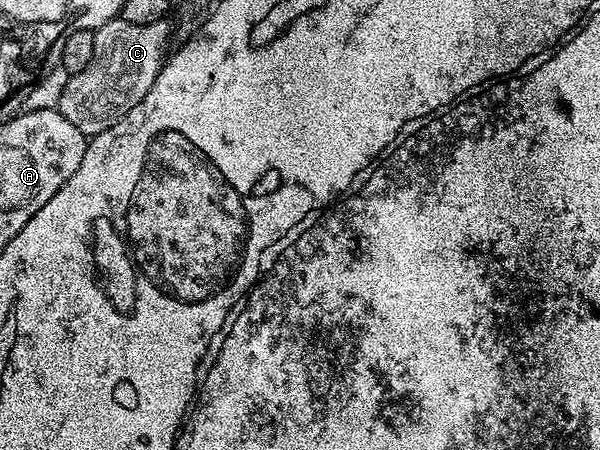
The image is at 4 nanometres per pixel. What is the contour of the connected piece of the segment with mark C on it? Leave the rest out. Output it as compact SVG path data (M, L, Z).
M122 16L109 20L109 24L101 24L101 28L94 30L93 60L81 68L81 72L70 75L65 84L65 92L61 92L61 100L57 109L69 124L74 124L81 133L94 136L113 128L129 108L141 104L145 92L153 88L153 80L157 80L159 70L164 64L165 53L163 49L167 41L172 41L173 26L170 21L154 22L153 24L129 24Z

